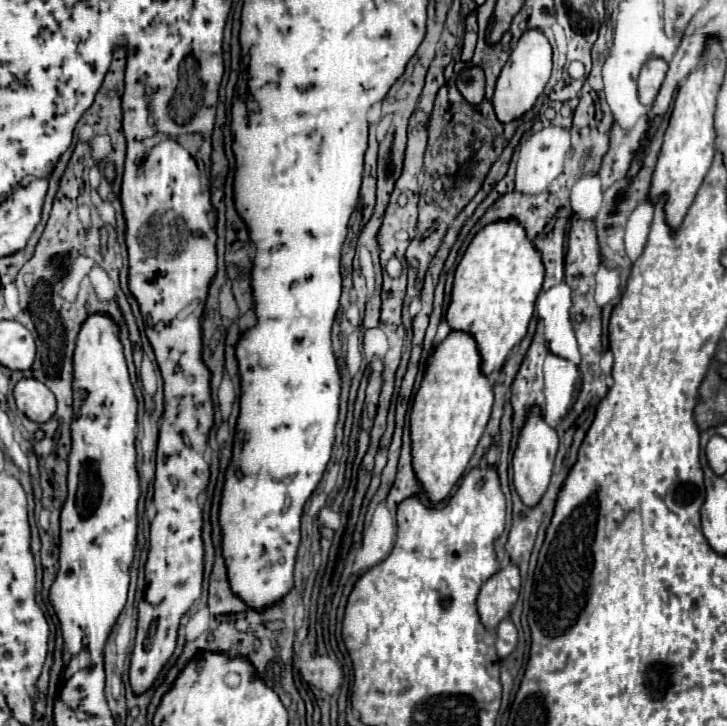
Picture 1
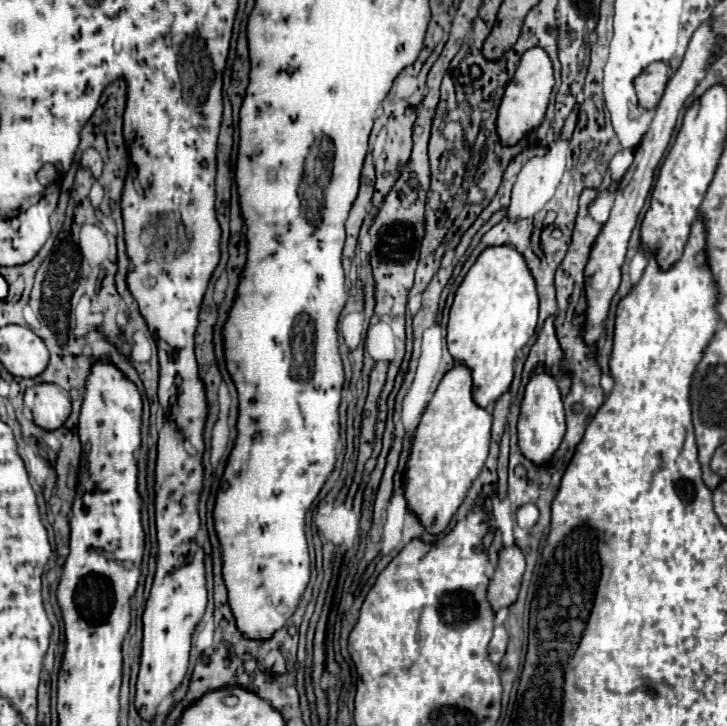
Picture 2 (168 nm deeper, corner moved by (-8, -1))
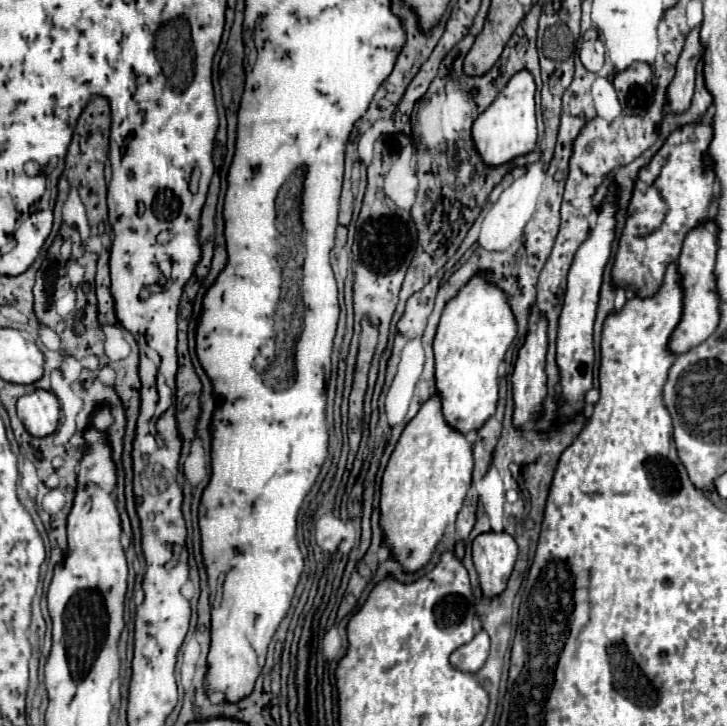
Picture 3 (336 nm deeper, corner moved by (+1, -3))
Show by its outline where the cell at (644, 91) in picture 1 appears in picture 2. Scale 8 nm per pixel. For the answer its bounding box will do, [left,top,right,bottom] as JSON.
[636,63,670,109]

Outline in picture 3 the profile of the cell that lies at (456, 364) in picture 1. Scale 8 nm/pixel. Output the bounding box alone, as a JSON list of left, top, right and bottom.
[381,393,473,571]

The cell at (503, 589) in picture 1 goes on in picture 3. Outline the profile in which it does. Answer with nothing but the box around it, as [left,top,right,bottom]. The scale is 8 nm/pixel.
[473,533,517,599]

